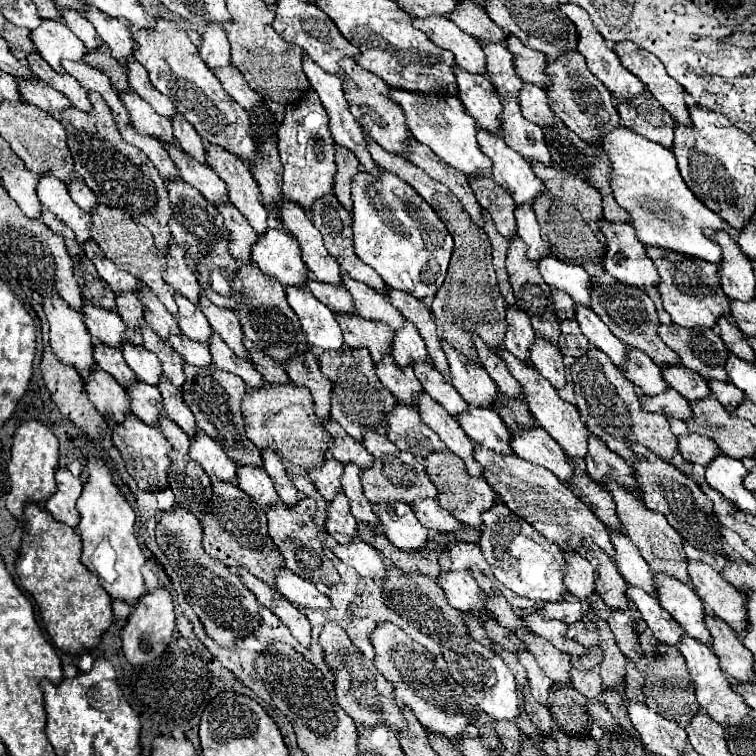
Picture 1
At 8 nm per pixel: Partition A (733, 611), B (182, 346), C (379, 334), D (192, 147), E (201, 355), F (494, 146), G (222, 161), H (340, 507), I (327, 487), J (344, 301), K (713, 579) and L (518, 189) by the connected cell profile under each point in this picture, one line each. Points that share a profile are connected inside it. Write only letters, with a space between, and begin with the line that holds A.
A K
B E
C
D
F L
G
H
I
J

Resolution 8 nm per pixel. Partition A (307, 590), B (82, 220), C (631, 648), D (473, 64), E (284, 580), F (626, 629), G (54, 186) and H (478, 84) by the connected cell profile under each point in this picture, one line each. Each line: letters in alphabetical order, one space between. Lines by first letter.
A E
B G
C F
D
H

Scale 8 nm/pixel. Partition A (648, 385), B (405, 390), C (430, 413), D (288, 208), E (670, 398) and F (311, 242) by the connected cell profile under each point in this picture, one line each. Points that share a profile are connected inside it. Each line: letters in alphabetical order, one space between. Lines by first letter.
A
B
C
D F
E

